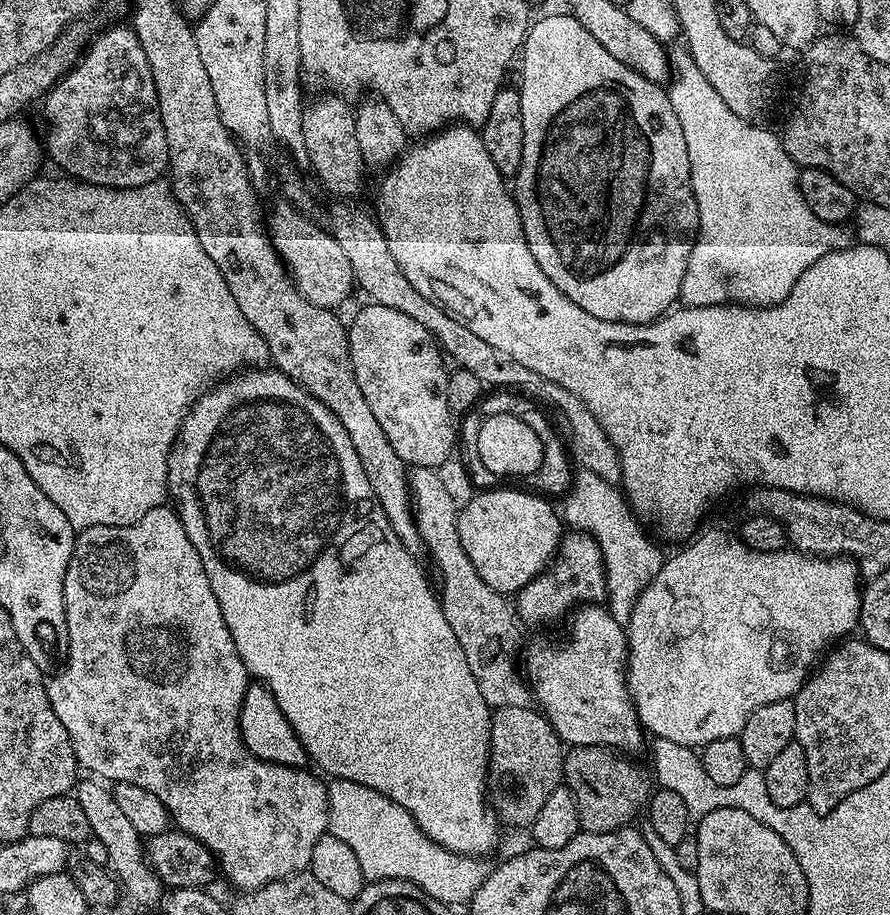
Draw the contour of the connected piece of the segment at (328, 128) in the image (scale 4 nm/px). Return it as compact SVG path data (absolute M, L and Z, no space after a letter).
M324 94L321 100L307 105L302 118L302 138L306 142L307 167L312 168L320 184L328 192L340 196L336 198L352 198L364 188L364 172L366 165L362 158L362 150L356 133L356 114L353 105L347 104L340 94Z

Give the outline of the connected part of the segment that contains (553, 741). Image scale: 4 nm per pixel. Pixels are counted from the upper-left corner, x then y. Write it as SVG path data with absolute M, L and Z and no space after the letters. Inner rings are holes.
M502 706L493 711L486 788L490 793L490 807L496 813L501 825L513 824L516 828L527 829L534 822L538 810L542 810L542 802L550 798L555 788L561 787L565 751L565 745L559 734L552 729L552 723L535 707Z

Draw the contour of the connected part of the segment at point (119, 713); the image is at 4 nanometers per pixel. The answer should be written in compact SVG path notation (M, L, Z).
M161 506L150 510L150 514L142 514L142 518L138 518L138 522L130 526L94 526L83 529L76 537L70 566L66 570L64 609L68 631L68 651L63 665L65 668L61 667L47 681L47 686L50 706L54 706L58 722L62 722L62 726L66 726L66 734L70 734L77 765L83 771L84 768L88 771L85 773L101 781L130 782L134 786L142 786L142 790L150 790L150 794L154 794L154 798L158 798L158 802L166 806L171 823L179 831L198 838L198 842L205 844L216 855L222 876L240 892L253 892L255 888L261 888L275 880L303 873L308 868L310 854L314 854L318 838L328 832L328 784L320 781L321 777L315 771L312 773L304 768L271 764L246 750L240 737L240 711L250 677L234 646L226 618L222 618L222 606L218 606L218 598L214 598L214 590L210 590L206 566L202 566L202 558L198 558L198 550L194 550L194 542L190 542L190 534L186 534L186 526L182 526L175 507Z

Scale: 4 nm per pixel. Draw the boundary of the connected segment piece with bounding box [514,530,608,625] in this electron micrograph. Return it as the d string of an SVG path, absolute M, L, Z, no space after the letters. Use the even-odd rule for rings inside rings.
M572 530L561 539L551 564L539 576L535 576L521 592L515 593L514 607L517 617L525 625L556 624L577 606L585 602L603 601L607 595L606 570L598 542L586 532Z

